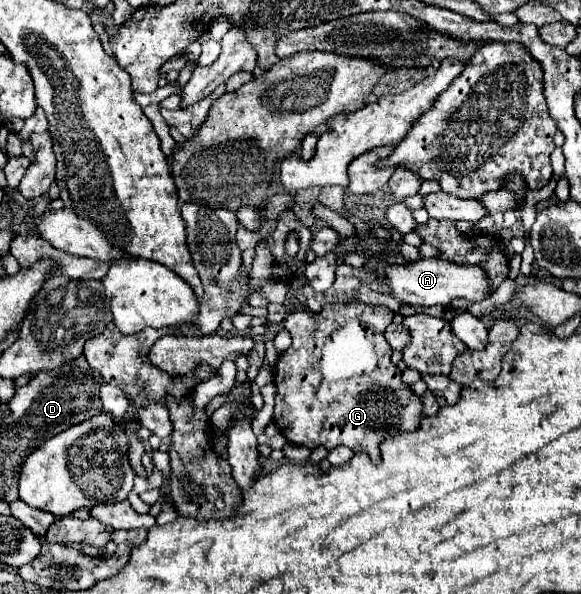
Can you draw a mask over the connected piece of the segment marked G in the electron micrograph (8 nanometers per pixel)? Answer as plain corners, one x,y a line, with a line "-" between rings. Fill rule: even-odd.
335,302
327,304
321,314
311,316
309,312
291,312
283,326
291,332
293,344
277,360
275,370
275,422
281,434
309,450
325,446
333,450
337,446
347,446
353,452
369,454
373,464
381,462
381,442
389,436
415,432
423,418
423,402
409,384
401,380
401,370
391,362
391,346
385,342
383,332
391,324
393,312
387,306
373,306
361,302

